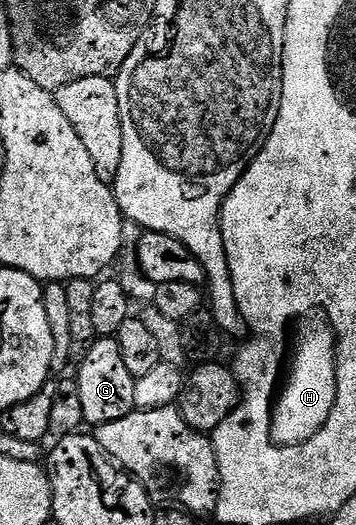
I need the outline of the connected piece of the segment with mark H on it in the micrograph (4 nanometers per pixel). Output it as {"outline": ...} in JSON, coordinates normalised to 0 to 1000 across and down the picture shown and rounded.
{"outline":[[[916,611],[848,615],[851,630],[840,646],[826,646],[823,672],[812,682],[812,703],[801,712],[801,726],[781,745],[772,762],[772,787],[761,790],[761,836],[784,850],[843,850],[874,834],[890,834],[902,815],[924,800],[941,775],[947,754],[947,716],[941,714],[941,632]]]}

